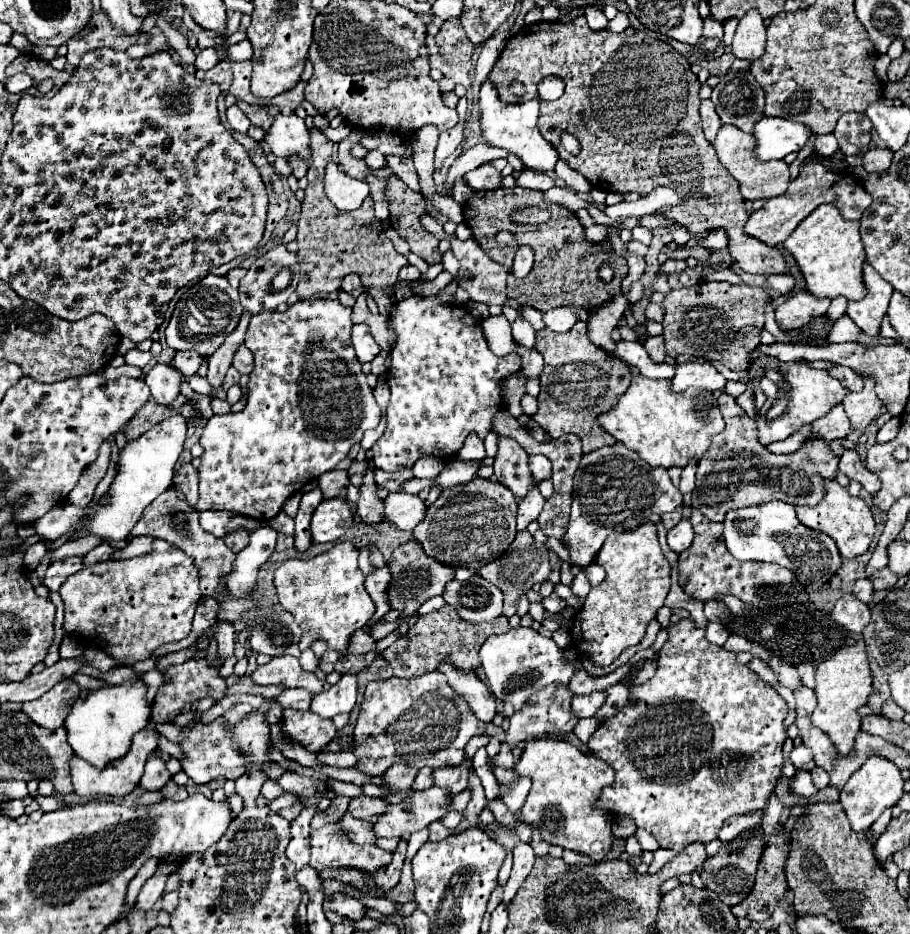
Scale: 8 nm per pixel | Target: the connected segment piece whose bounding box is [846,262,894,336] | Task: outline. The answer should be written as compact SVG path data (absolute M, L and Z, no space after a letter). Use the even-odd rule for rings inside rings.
M864 262L864 286L866 296L862 300L848 302L848 316L854 320L854 324L868 336L880 334L880 322L888 310L890 296L894 288L872 268L870 262Z

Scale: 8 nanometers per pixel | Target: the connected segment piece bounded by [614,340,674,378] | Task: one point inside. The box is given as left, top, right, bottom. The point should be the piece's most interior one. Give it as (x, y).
(633, 353)

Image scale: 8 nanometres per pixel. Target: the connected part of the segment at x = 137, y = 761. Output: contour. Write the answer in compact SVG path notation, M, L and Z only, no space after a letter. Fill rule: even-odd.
M140 730L134 734L130 750L126 752L126 756L110 762L106 768L94 768L92 764L88 764L84 758L80 756L72 756L70 758L70 778L72 778L72 786L74 792L78 796L100 796L100 794L110 794L110 796L126 796L128 792L132 792L136 788L136 784L140 782L140 776L144 772L144 762L148 758L148 754L158 746L158 736L154 730Z

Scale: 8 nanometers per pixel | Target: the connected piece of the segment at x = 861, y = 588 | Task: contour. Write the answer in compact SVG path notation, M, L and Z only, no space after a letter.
M854 580L852 582L852 594L862 600L862 602L872 602L872 596L874 596L874 588L872 588L872 582L870 580Z

